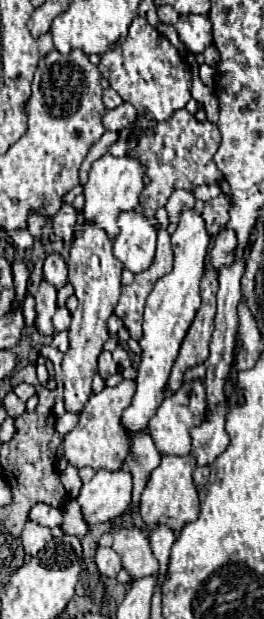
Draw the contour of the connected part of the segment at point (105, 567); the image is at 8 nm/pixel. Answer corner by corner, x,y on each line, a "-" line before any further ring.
98,548
96,550
96,558
94,558
100,574
108,576
108,578
116,578
116,574
122,570
122,564
120,564
120,556
112,550
112,548

